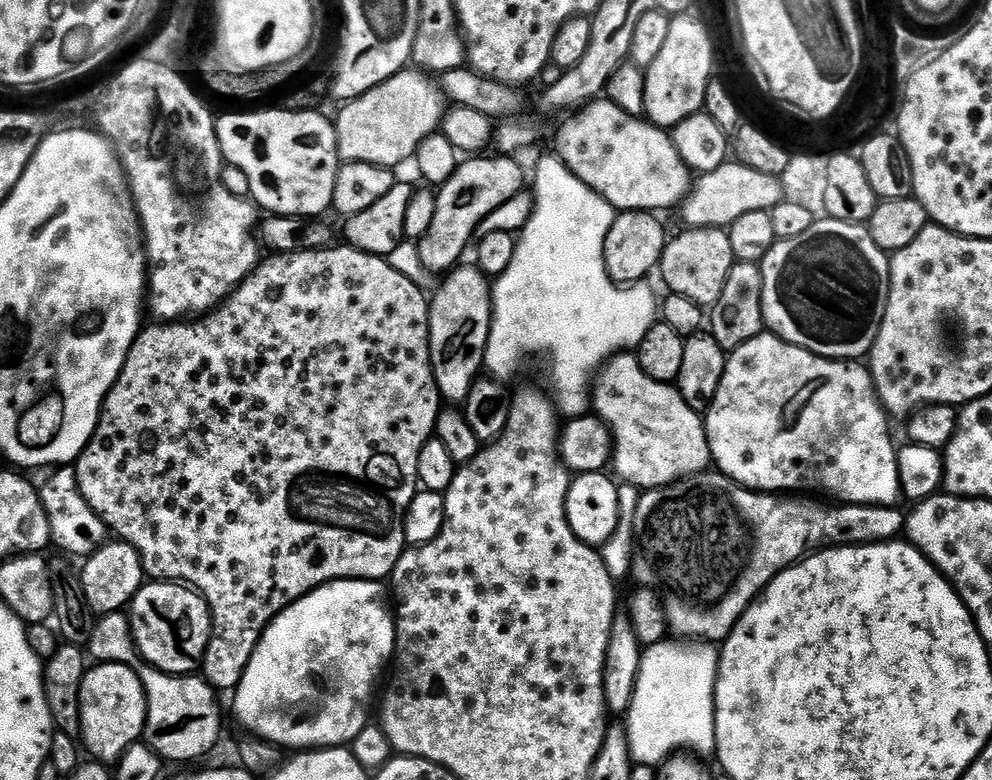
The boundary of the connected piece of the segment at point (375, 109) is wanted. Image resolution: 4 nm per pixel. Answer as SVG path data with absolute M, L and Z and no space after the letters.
M405 70L356 100L347 101L334 116L341 161L393 170L399 169L403 160L411 161L425 138L441 127L446 111L444 93L427 79L431 80L423 71Z

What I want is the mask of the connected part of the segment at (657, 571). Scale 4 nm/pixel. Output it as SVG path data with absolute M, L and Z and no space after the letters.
M705 470L703 472L699 472L698 474L694 474L693 476L688 476L685 480L679 480L676 484L667 484L665 488L650 488L647 489L641 495L640 501L637 502L637 514L634 516L634 526L633 526L633 534L635 536L635 543L638 545L638 556L641 560L644 559L644 564L648 567L648 572L650 575L653 576L654 579L657 580L655 583L658 585L658 591L660 594L661 600L664 602L664 609L666 610L666 618L668 619L668 627L671 629L673 633L677 632L677 637L683 638L685 641L688 642L723 642L728 639L728 635L732 633L734 630L734 626L737 622L742 618L742 614L745 610L753 602L758 599L761 592L767 588L769 582L774 579L778 575L779 572L782 570L786 570L792 564L796 564L800 560L803 560L805 556L809 555L813 550L823 550L829 546L859 546L861 544L882 544L885 540L895 540L897 537L901 535L905 531L906 528L906 516L905 513L902 511L899 512L899 507L896 506L889 506L886 504L840 504L839 506L832 506L836 508L827 508L824 504L819 504L819 499L816 498L793 498L791 495L788 494L769 494L766 492L754 492L750 488L744 488L738 482L734 482L731 480L729 476L725 476L723 472L719 470Z

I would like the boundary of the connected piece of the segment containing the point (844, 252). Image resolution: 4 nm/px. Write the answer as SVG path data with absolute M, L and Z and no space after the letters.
M820 218L806 234L798 238L777 240L759 261L764 279L764 323L786 342L802 346L816 356L831 360L859 361L872 351L886 318L890 298L892 265L889 253L874 242L864 224L851 224L831 218Z

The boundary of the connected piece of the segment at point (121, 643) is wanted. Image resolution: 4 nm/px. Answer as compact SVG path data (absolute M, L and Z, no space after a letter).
M111 612L97 619L94 634L89 638L86 652L93 661L101 664L125 664L138 674L146 694L146 722L144 723L143 743L147 744L164 762L169 760L200 760L220 740L220 708L216 705L217 693L207 680L196 674L172 676L169 672L159 672L153 664L141 656L132 638L132 623L124 612Z

